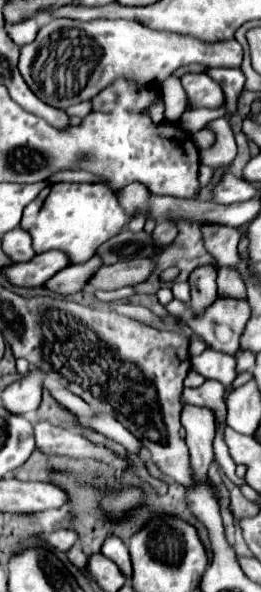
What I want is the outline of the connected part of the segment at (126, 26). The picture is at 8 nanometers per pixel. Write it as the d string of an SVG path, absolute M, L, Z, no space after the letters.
M53 18L37 32L37 38L31 44L21 48L19 72L39 100L65 110L97 96L119 78L135 84L163 84L175 68L185 64L197 62L209 68L239 68L241 60L243 48L237 40L205 44L191 36L149 30L131 20L99 18L81 22L71 18Z

